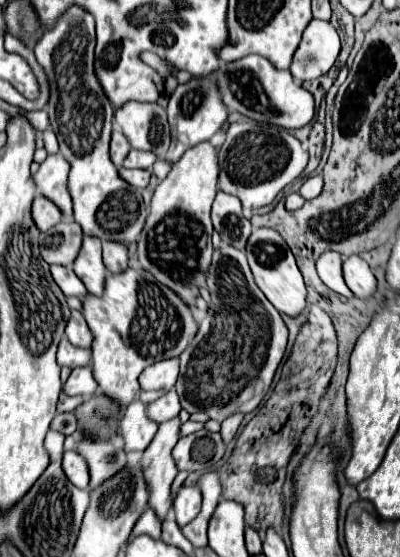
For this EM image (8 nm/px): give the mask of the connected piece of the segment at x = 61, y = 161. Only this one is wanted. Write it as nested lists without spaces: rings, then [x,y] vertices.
[[[49,155],[39,171],[33,175],[39,193],[49,197],[61,211],[63,211],[63,219],[73,219],[73,201],[71,201],[71,193],[69,193],[69,161],[61,155]]]

